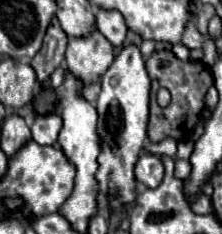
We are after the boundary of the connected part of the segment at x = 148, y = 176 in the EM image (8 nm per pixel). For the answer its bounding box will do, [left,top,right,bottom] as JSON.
[135,153,165,189]

